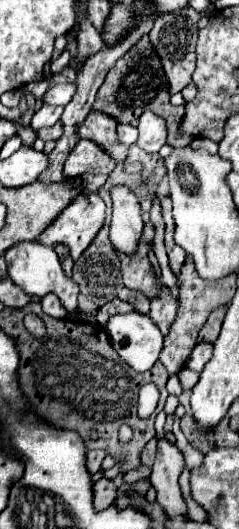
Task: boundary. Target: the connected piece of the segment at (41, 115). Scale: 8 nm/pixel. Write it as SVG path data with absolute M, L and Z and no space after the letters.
M43 104L31 118L31 128L33 130L39 130L39 128L45 128L45 126L51 126L55 122L59 122L63 114L63 106L47 106Z

